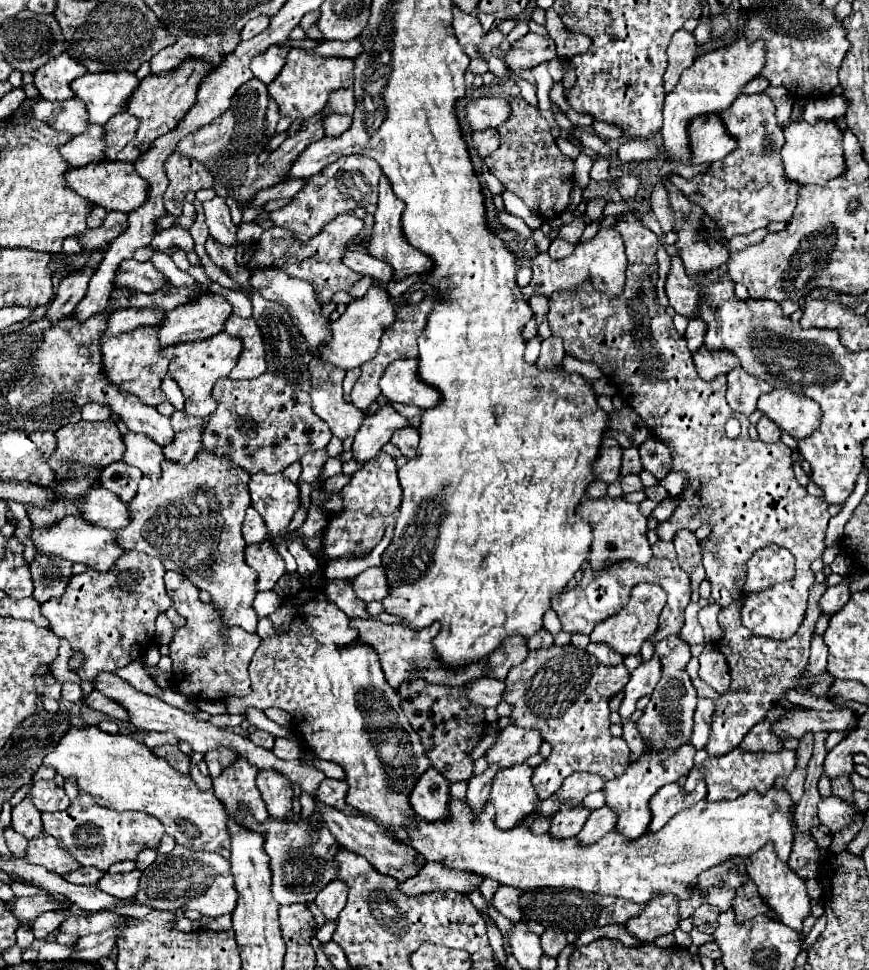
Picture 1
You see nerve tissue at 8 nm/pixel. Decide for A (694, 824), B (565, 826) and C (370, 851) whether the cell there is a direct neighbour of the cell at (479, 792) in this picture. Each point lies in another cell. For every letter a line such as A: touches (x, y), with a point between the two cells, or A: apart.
A: touches (471, 810)
B: apart
C: apart

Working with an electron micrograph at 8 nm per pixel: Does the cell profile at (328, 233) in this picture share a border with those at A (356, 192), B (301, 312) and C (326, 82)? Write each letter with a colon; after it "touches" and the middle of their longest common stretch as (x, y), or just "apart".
A: touches (313, 236)
B: touches (293, 277)
C: apart

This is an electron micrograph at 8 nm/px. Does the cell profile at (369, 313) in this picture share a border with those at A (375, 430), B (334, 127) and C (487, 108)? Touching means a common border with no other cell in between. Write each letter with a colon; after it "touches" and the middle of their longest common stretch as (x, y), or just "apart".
A: apart
B: apart
C: apart

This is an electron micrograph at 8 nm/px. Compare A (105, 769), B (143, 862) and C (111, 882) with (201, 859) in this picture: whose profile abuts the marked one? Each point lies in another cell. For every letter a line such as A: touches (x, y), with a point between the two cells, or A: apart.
A: touches (203, 850)
B: touches (150, 863)
C: touches (137, 886)

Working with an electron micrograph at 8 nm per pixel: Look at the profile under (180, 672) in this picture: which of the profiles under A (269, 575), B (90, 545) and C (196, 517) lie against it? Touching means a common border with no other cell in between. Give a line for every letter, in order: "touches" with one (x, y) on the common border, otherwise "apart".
A: apart
B: apart
C: touches (231, 626)

